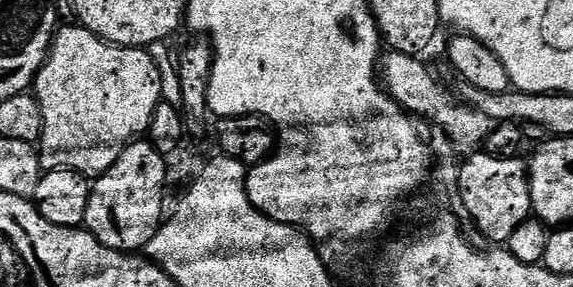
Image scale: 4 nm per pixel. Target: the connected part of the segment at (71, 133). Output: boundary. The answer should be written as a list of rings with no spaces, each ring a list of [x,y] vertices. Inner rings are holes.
[[[81,24],[63,25],[50,39],[50,50],[34,77],[32,93],[42,113],[41,169],[74,170],[90,180],[106,174],[126,147],[149,131],[152,112],[163,101],[160,72],[146,48],[105,42]]]

